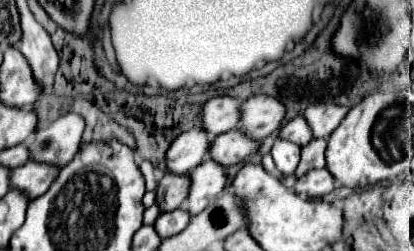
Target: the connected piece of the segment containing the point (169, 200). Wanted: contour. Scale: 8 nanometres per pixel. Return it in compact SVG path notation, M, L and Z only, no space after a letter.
M165 173L163 179L157 183L157 189L155 189L157 205L159 205L161 213L179 209L187 197L187 191L189 191L189 179L185 175Z

